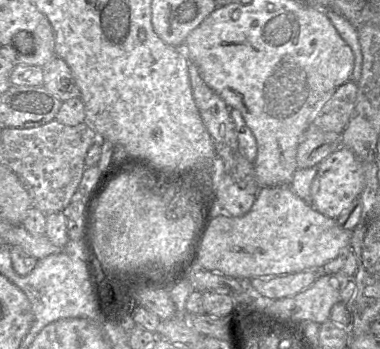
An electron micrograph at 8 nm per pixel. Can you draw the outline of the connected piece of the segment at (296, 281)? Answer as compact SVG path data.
M304 270L301 272L284 274L284 275L266 275L250 279L251 286L262 296L269 299L282 299L294 296L301 291L310 287L319 275L324 274L321 270Z

